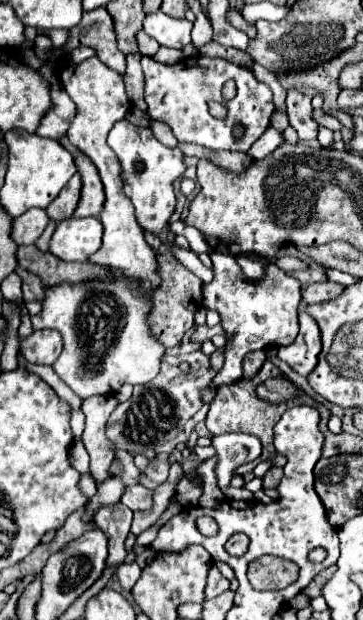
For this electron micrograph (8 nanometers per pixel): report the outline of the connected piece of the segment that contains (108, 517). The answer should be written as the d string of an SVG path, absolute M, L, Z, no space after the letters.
M125 504L105 506L105 508L101 508L97 512L95 524L109 538L109 558L107 558L107 566L111 566L111 564L123 564L123 558L127 556L123 542L125 542L125 538L129 534L131 518L133 518L133 512Z

